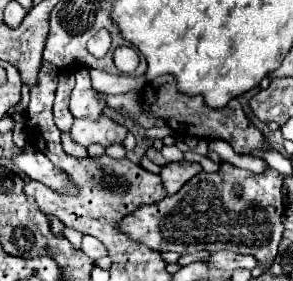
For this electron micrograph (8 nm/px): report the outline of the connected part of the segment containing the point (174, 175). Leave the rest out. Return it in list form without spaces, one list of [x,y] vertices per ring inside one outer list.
[[[169,162],[161,166],[161,182],[167,190],[167,194],[175,194],[195,172],[199,172],[201,166],[197,162]]]

